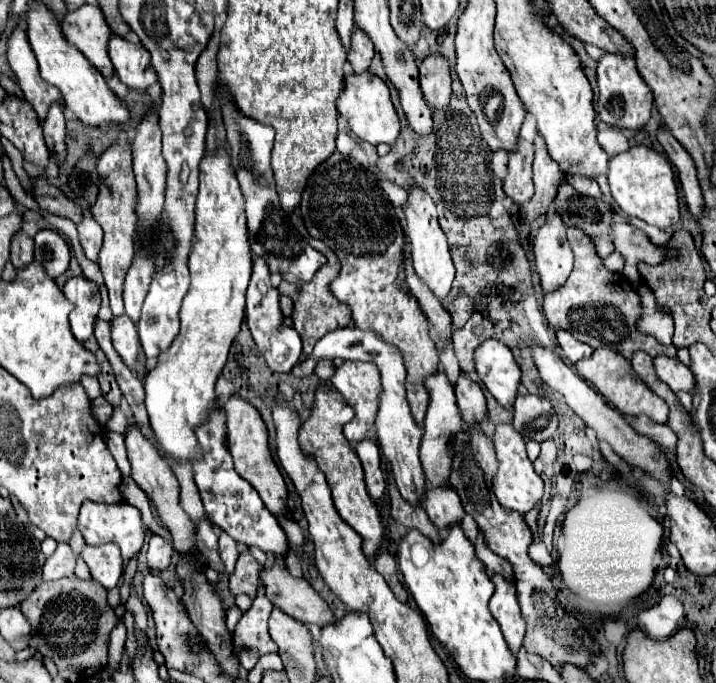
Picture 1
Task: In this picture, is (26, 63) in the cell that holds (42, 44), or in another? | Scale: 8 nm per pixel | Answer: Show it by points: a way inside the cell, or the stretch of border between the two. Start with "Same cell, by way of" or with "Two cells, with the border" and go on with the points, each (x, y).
Two cells, with the border (26, 29), (29, 43), (38, 61), (41, 77), (47, 83), (59, 89), (62, 95), (62, 102)

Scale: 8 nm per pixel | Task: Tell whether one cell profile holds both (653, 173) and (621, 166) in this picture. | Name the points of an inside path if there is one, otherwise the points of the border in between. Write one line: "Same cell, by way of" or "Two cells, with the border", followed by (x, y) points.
Same cell, by way of (637, 167)

